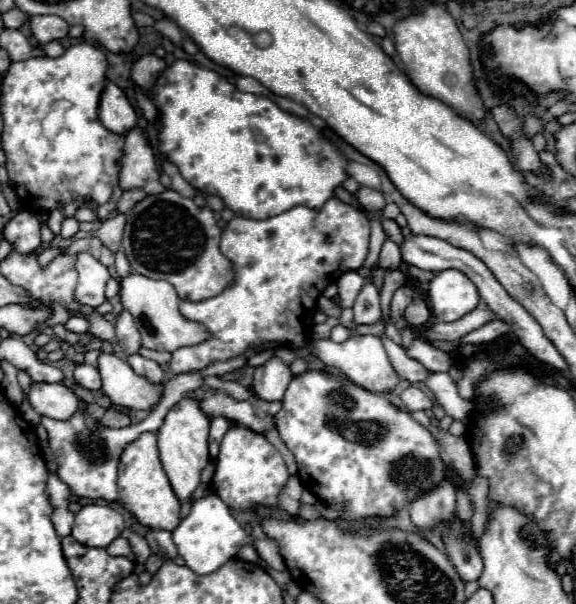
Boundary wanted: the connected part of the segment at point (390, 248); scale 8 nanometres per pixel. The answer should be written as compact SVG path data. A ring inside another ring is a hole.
M387 237L380 252L378 265L385 270L397 269L401 262L402 256L399 246Z

